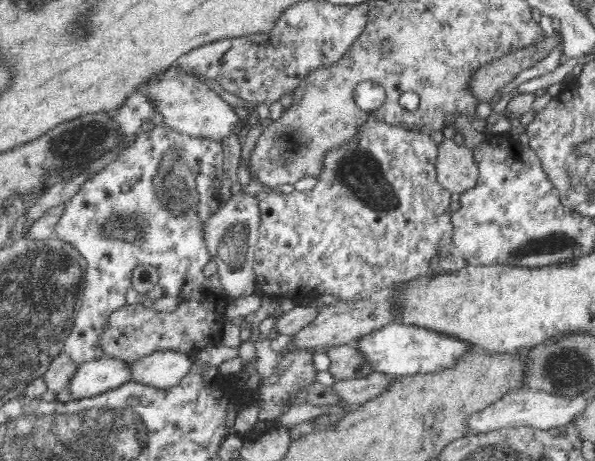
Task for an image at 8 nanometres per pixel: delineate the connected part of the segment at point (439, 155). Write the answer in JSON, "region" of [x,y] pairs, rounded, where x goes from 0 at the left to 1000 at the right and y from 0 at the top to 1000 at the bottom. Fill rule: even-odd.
{"region":[[[750,299],[733,312],[729,364],[736,397],[758,419],[776,419],[802,395],[805,373],[792,325]]]}

